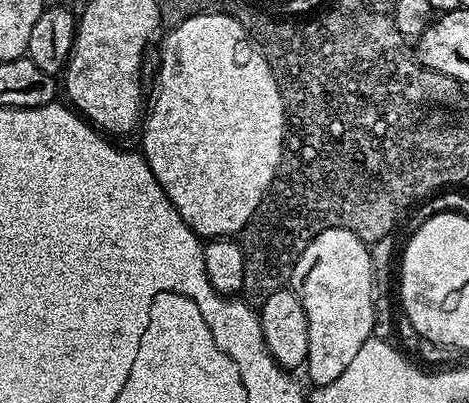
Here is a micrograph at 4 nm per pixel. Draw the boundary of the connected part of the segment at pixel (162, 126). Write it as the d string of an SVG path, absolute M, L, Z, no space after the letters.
M188 17L180 24L172 25L168 29L165 41L161 44L161 73L157 80L161 83L161 89L157 92L157 101L153 104L153 109L148 109L143 120L145 133L141 136L140 147L147 163L151 166L151 174L155 174L157 184L163 186L167 198L179 210L183 222L191 226L191 230L202 238L233 238L244 232L249 224L250 218L255 214L259 202L269 193L272 186L277 164L277 153L280 148L281 134L281 105L278 103L277 92L270 79L269 72L266 71L265 64L262 64L261 57L254 52L253 48L246 43L246 36L242 35L241 28L237 27L232 20L225 17L201 17L193 20Z

